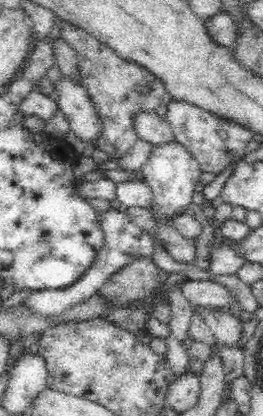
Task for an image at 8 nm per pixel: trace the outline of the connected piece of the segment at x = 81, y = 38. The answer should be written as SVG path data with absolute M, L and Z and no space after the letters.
M60 20L58 29L60 38L76 52L81 83L87 89L98 116L104 122L96 147L105 151L111 159L120 158L138 141L132 128L135 114L146 110L164 118L167 105L173 98L156 76L142 66L120 58L110 46L98 41L86 30L66 20Z

